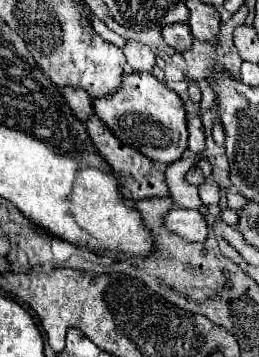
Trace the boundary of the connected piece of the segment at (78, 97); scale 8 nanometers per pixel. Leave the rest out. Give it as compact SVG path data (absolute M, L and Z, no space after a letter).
M63 86L63 88L57 88L61 92L61 96L65 98L67 106L71 108L71 112L79 118L79 120L85 120L89 116L93 116L93 106L91 106L91 96L87 96L85 90L79 90L79 88L71 88L71 86Z

